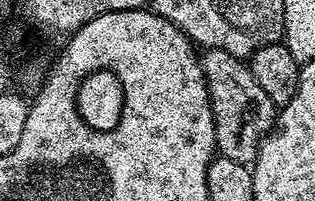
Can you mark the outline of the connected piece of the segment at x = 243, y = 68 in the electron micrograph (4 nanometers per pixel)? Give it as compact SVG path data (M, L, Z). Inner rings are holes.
M225 50L203 51L200 67L206 80L208 99L212 102L216 148L223 157L251 164L260 150L262 132L267 132L276 124L278 107L262 92L258 80L254 80L251 65L235 58Z

